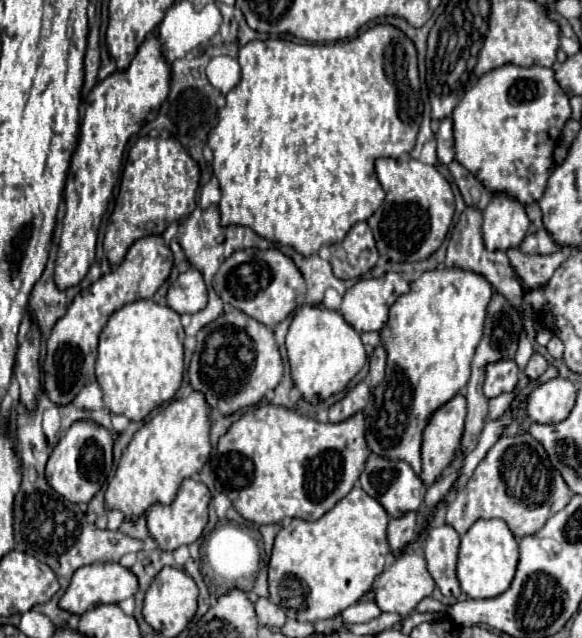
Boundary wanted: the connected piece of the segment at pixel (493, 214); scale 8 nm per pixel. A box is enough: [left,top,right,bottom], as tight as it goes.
[481,195,529,251]

